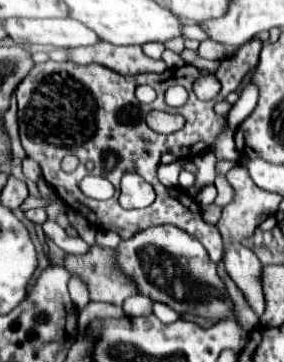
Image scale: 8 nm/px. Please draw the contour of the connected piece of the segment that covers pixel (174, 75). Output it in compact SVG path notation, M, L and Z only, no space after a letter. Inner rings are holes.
M250 40L234 56L222 60L222 64L216 72L216 76L222 84L222 90L210 102L198 100L192 90L192 84L200 76L206 76L206 72L202 72L194 66L188 66L188 64L178 70L170 68L162 74L136 74L136 76L122 76L122 74L112 72L110 68L104 68L100 64L78 66L72 62L52 62L52 60L48 60L44 64L36 64L30 70L30 74L16 88L22 146L24 146L26 154L40 164L42 176L62 196L62 202L68 204L72 210L80 212L96 228L116 230L122 240L128 240L136 232L146 230L150 226L174 224L174 226L190 232L194 238L198 238L202 242L202 246L208 250L210 258L214 262L220 262L222 260L222 236L220 236L218 228L204 222L198 202L188 192L182 192L180 188L162 186L156 180L156 168L158 168L162 154L180 152L182 146L190 148L200 142L200 146L204 146L206 150L212 148L212 144L216 142L216 138L220 136L220 132L226 126L226 118L218 116L214 112L214 104L224 100L230 92L234 92L240 86L244 74L248 74L258 64L260 48L262 48L262 44L258 40ZM138 84L152 86L156 90L158 98L152 104L140 104L134 96L134 90ZM174 84L184 84L184 88L190 94L190 100L182 108L178 108L178 114L182 114L186 118L186 126L176 134L164 136L164 134L152 132L146 126L144 116L150 110L166 110L166 112L170 110L164 104L164 92L168 86L174 86ZM66 154L74 154L80 160L80 166L70 174L60 168L60 162ZM86 160L94 162L92 172L88 172L84 168ZM134 170L146 182L150 182L156 190L156 202L144 210L124 210L118 204L118 192L114 194L114 198L110 198L106 202L98 202L98 200L84 196L82 190L78 188L78 182L84 176L94 174L94 176L108 178L118 190L120 178L126 172L134 172Z

